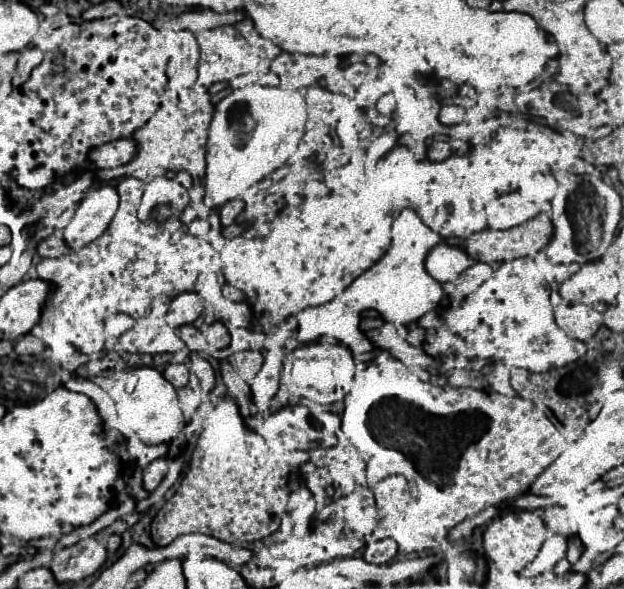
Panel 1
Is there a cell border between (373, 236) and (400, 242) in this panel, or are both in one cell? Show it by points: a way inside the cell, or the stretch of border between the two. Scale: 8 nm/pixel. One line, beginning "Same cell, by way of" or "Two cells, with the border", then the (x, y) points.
Two cells, with the border (373, 265), (391, 247), (393, 221), (397, 219), (399, 214)

